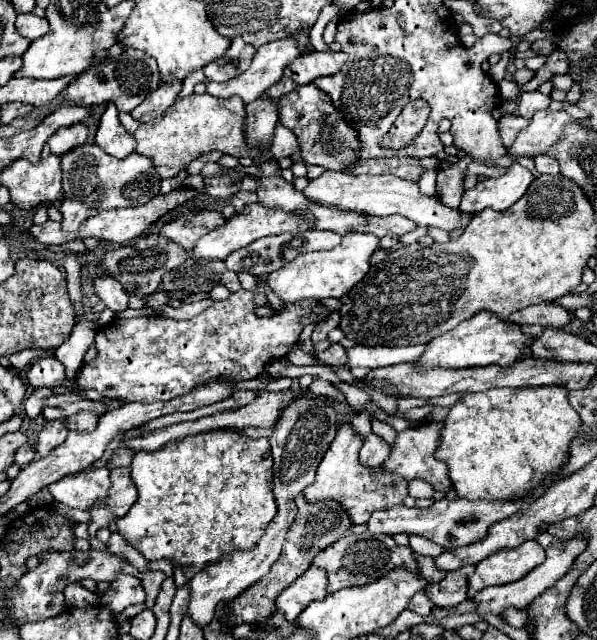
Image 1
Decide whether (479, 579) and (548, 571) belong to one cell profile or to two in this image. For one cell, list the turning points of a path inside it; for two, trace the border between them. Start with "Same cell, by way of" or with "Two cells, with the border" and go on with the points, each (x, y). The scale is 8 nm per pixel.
Two cells, with the border (473, 598), (482, 589), (520, 581), (532, 569), (535, 569), (545, 561), (545, 552)

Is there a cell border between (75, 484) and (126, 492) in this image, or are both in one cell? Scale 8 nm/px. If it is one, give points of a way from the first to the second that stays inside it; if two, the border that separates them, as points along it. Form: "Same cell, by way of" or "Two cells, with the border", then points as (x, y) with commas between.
Two cells, with the border (87, 511), (89, 506), (107, 498), (107, 492), (111, 485), (109, 480), (111, 472)

